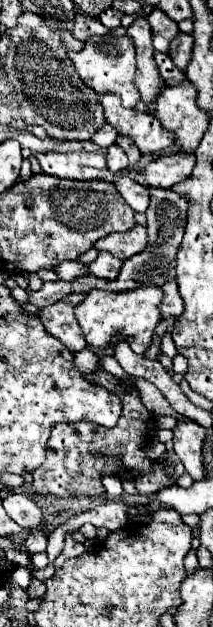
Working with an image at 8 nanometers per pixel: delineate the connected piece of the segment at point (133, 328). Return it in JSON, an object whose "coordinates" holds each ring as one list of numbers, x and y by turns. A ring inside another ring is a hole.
{"coordinates":[[142,286,140,290,130,290,130,292,104,292,104,290,92,290,84,302,80,302,74,310,82,334,86,338,86,342,94,348,106,348,110,338,116,334,124,334,130,336,130,348,136,354,142,354,150,342,152,342,152,332,156,328,156,324,160,322,160,310,158,310,158,302,162,300,162,288,158,286]]}

